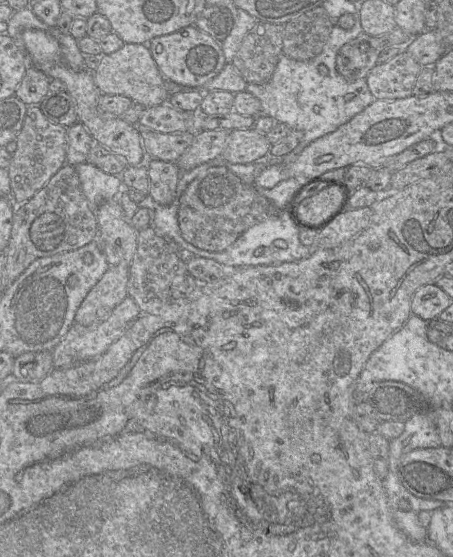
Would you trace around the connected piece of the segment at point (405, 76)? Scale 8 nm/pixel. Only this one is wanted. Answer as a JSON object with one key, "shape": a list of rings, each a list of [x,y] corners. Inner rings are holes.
{"shape":[[[402,50],[390,60],[376,64],[367,74],[367,86],[376,100],[402,99],[412,95],[421,66]]]}

